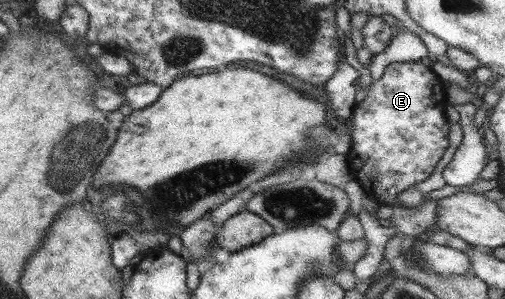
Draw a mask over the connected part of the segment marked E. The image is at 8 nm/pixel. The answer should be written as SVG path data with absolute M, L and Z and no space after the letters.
M419 61L390 63L376 81L367 84L369 85L369 87L367 87L367 91L360 95L354 111L352 112L353 130L352 137L350 137L352 139L352 143L347 157L347 162L349 163L349 168L353 173L354 179L361 185L361 188L366 195L373 195L380 205L400 206L400 203L396 200L397 194L405 189L408 190L410 186L414 186L418 182L427 179L432 174L437 162L441 159L444 149L448 147L449 122L445 118L444 114L445 108L449 105L447 101L446 84L442 81L442 79L438 78L431 69L421 65Z

